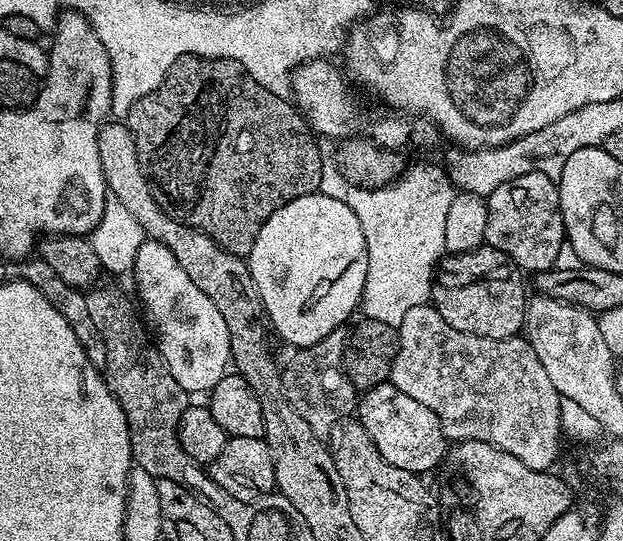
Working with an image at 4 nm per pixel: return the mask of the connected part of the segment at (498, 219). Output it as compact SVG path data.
M529 172L501 184L486 199L486 245L505 252L524 272L550 270L558 263L555 261L559 253L565 250L565 231L556 179L541 172Z

